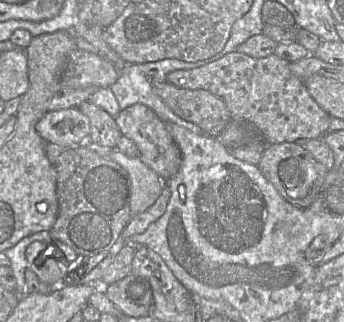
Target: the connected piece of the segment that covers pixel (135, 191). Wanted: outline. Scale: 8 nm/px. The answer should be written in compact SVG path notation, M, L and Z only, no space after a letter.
M88 143L90 149L115 161L129 173L132 184L130 208L133 216L146 211L156 202L167 181L164 181L138 157L131 158L115 149Z

